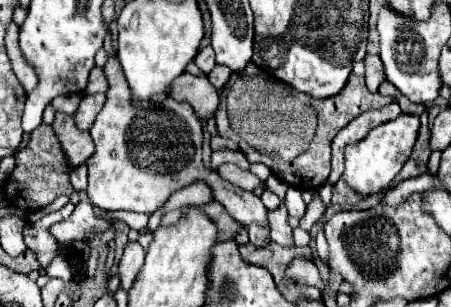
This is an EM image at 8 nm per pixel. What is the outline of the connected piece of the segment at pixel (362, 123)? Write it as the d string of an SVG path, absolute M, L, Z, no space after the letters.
M391 103L391 105L383 107L383 109L361 113L345 129L341 129L337 133L337 137L333 139L333 169L331 169L329 181L331 183L337 183L341 179L341 175L343 175L343 151L345 151L345 147L349 143L361 141L373 127L397 119L401 113L403 113L401 107L397 103Z

